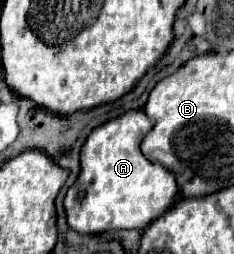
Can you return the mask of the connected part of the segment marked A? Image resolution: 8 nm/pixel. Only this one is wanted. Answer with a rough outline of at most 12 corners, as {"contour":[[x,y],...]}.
{"contour":[[143,110],[97,126],[63,198],[79,234],[143,230],[175,176],[139,146]]}

